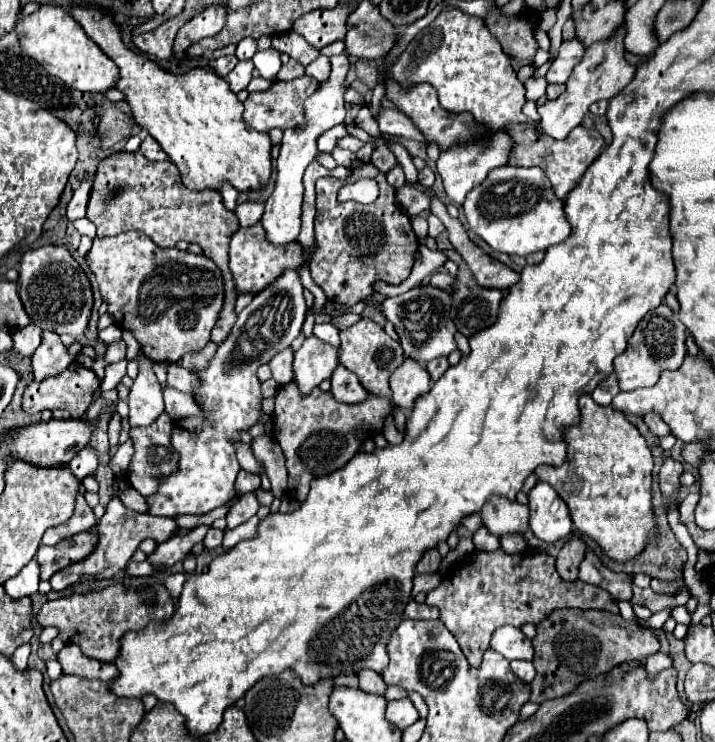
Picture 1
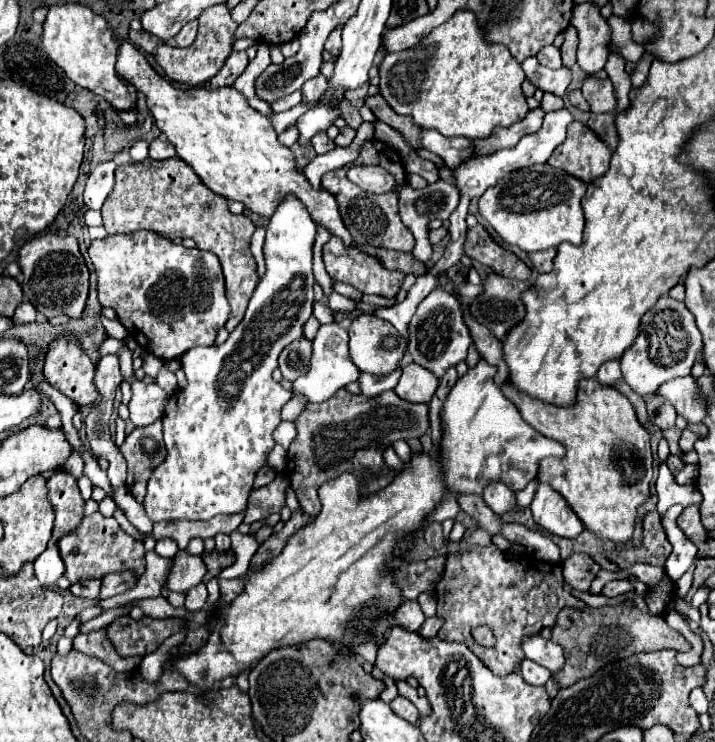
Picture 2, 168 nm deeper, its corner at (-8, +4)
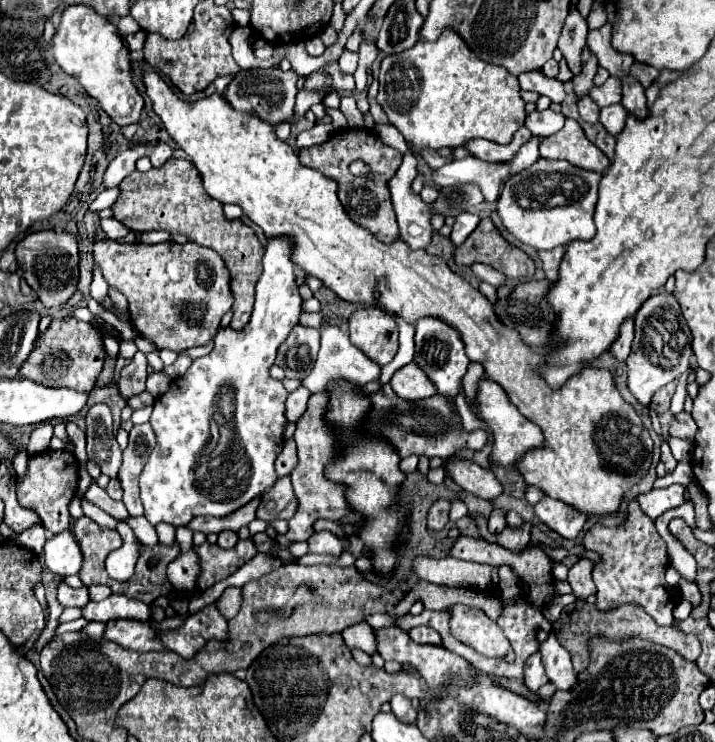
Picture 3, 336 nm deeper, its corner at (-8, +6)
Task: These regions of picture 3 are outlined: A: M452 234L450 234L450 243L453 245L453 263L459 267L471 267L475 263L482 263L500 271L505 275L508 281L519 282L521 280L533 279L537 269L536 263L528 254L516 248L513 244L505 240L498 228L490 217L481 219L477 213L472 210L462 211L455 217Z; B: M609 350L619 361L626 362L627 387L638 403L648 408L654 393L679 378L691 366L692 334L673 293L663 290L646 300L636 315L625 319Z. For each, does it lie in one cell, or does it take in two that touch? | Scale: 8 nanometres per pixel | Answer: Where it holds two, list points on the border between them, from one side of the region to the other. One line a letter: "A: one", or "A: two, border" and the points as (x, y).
A: two, border (481, 219), (475, 228), (454, 248)
B: two, border (634, 316), (634, 334), (629, 354), (625, 360)

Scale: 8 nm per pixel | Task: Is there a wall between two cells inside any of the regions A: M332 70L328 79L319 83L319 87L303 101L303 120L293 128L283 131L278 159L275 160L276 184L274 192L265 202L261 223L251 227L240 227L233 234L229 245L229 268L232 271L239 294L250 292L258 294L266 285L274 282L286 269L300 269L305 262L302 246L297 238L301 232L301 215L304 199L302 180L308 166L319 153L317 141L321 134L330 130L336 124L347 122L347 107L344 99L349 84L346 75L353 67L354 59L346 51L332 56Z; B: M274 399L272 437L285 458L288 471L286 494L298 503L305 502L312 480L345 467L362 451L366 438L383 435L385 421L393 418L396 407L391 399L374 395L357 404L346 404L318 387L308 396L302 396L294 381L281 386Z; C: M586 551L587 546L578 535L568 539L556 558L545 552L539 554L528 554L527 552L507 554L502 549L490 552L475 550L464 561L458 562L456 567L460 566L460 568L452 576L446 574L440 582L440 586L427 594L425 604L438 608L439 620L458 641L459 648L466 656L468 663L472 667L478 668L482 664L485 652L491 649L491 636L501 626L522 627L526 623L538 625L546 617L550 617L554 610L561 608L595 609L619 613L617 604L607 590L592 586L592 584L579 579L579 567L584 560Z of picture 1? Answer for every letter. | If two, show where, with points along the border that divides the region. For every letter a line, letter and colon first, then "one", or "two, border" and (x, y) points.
A: two, border (261, 223), (261, 227), (265, 232), (265, 238), (270, 243), (279, 246), (296, 241)
B: one
C: two, border (555, 558), (555, 570), (566, 582), (574, 582), (578, 579)

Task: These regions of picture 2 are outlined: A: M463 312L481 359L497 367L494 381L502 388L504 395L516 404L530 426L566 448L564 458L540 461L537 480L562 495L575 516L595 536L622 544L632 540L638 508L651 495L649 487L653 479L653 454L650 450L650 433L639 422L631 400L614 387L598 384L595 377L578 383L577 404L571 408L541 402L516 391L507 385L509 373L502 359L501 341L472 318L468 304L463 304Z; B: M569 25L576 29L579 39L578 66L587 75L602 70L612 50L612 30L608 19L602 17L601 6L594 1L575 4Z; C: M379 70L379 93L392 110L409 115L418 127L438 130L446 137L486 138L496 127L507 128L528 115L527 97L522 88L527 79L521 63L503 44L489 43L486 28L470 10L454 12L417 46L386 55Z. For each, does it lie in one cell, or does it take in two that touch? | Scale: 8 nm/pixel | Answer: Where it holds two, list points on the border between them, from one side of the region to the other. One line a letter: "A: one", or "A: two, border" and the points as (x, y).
A: one
B: one
C: one

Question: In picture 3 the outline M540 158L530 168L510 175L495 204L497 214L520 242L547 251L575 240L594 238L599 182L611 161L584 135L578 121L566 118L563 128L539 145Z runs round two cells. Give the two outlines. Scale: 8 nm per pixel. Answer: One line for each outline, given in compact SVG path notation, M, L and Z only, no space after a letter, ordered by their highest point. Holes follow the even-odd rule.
M570 118L556 134L543 137L539 153L546 160L566 160L592 172L603 173L611 164L604 152L586 138L578 121Z
M540 157L530 168L508 177L495 209L510 233L538 251L566 247L575 240L588 241L594 238L597 231L594 213L602 175L577 168L566 160L546 160Z

